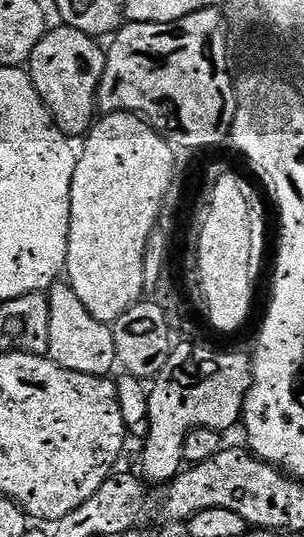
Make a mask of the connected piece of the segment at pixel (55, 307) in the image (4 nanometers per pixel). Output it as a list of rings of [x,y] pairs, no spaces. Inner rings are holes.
[[[57,283],[47,290],[48,302],[50,303],[50,347],[48,348],[47,356],[52,358],[54,363],[58,363],[62,367],[66,367],[66,371],[78,371],[82,375],[94,375],[95,377],[108,377],[111,374],[111,369],[117,368],[116,352],[114,351],[114,335],[112,334],[111,324],[94,319],[94,315],[90,315],[90,311],[86,311],[86,306],[82,304],[82,299],[78,299],[78,295],[74,295],[72,286],[67,283]]]

